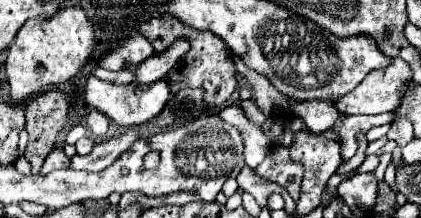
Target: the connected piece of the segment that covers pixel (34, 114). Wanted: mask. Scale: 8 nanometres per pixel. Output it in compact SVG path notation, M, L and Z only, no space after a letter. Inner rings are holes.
M47 91L25 105L29 145L25 159L31 163L31 171L39 173L45 157L55 149L57 135L67 123L69 95L65 91Z

